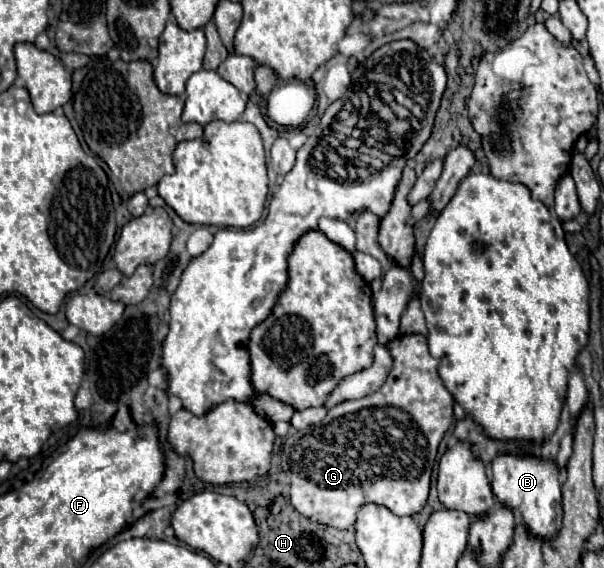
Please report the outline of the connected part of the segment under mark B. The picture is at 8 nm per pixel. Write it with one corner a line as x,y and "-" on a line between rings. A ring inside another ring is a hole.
499,456
493,460
493,494
497,502
519,516
519,522
527,532
541,540
557,538
561,530
561,484
555,462
539,460
533,456

